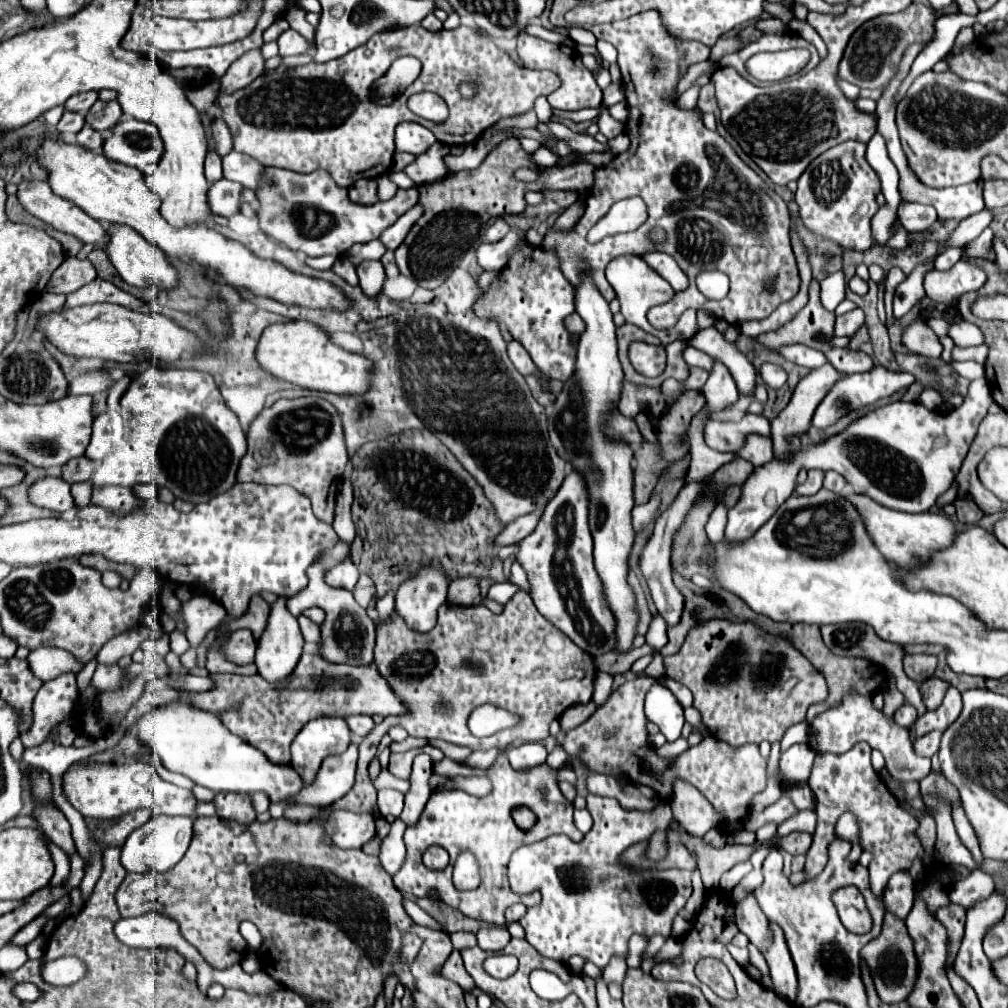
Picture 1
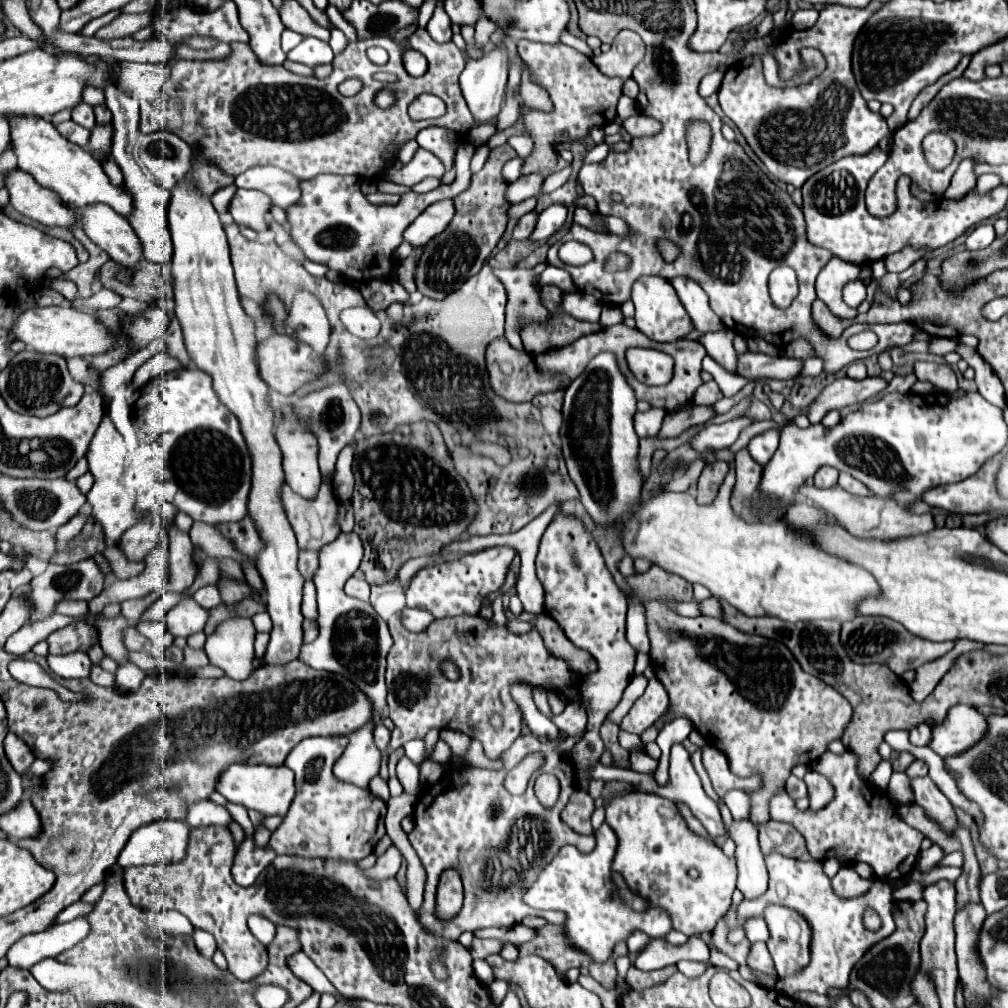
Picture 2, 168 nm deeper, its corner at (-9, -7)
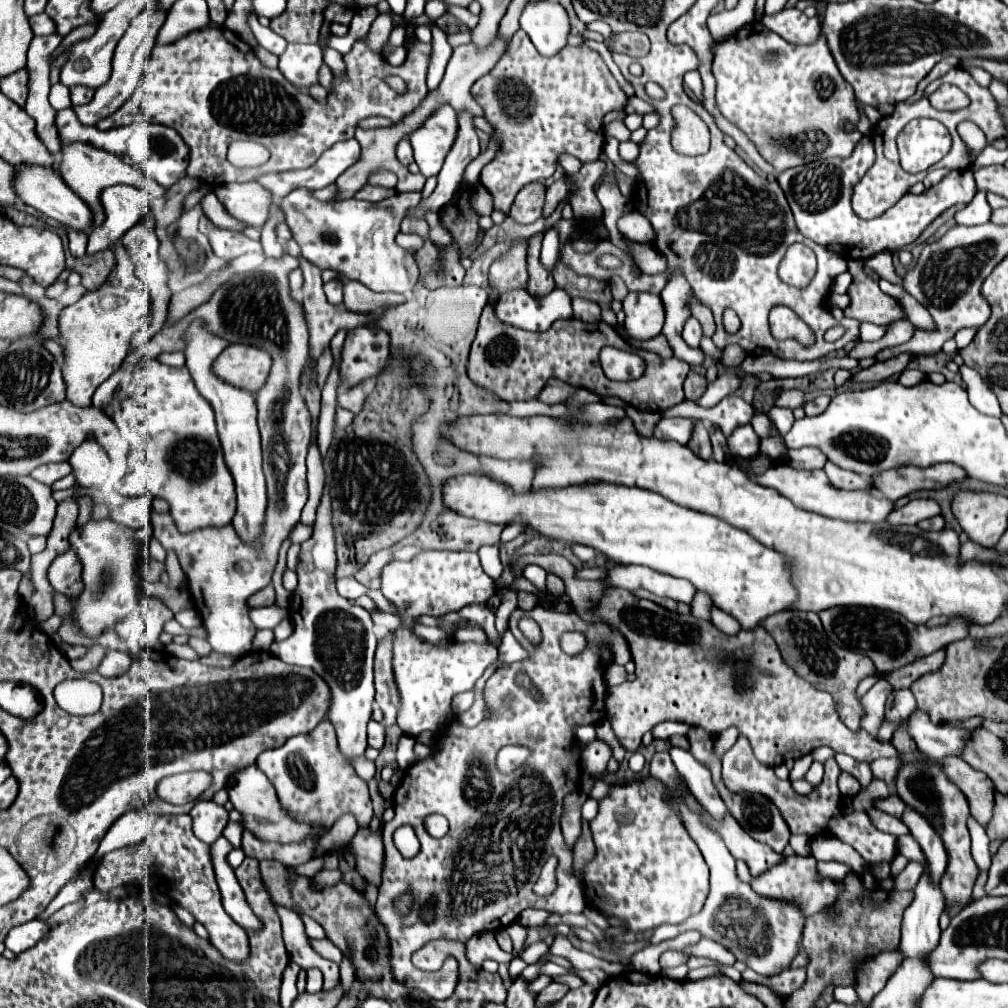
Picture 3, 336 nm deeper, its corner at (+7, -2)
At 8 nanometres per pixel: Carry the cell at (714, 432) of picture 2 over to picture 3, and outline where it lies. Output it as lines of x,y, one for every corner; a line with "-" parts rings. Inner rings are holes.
662,417
654,429
654,437
672,439
672,441
678,441
682,445
688,443
690,435
692,435
692,419
680,419
680,417
678,419

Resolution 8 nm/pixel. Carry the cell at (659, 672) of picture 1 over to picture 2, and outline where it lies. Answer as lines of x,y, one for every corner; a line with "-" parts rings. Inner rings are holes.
635,675
626,687
622,699
617,707
608,714
614,724
620,726
622,719
629,712
634,702
642,696
645,691
648,680
644,675

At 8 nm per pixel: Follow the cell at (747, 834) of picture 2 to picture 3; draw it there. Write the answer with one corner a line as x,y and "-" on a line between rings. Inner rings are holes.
670,747
670,757
674,767
678,769
678,773
684,777
688,789
692,791
692,795
714,815
714,817
722,817
726,813
726,805
720,799
712,777
710,777
710,769
700,763
698,759
694,759
694,755
688,749
682,747

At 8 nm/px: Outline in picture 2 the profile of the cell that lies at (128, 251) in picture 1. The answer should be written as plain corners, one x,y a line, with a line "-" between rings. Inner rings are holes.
94,204
80,210
80,224
88,238
112,260
124,264
124,268
138,268
140,260
144,260
140,240
136,240
136,232
132,232
128,220
106,204

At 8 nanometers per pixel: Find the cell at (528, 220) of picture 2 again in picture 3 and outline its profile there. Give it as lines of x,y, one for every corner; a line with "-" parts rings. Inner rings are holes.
528,183
514,199
510,217
518,223
534,223
536,219
542,217
542,207
544,207
544,193
546,185
544,183

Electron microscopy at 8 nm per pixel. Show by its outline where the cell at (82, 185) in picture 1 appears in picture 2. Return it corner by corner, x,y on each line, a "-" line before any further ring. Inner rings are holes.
12,118
12,148
18,156
18,168
32,174
34,180
38,180
44,188
58,192
66,204
78,210
84,210
92,204
108,204
120,216
132,216
132,192
128,192
124,184
114,186
92,152
82,150
70,140
64,140
64,136
60,136
60,132
48,120

